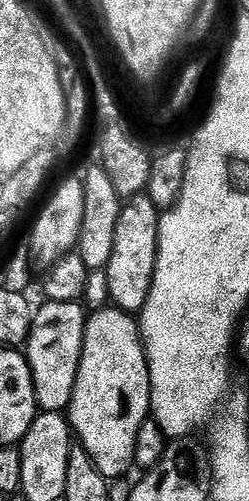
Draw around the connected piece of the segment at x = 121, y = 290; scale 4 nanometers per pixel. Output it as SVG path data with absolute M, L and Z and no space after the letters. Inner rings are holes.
M150 195L135 196L128 199L121 210L121 218L117 218L117 235L113 238L113 258L109 258L106 274L109 278L109 294L111 304L123 312L142 313L145 302L149 302L149 290L153 286L153 274L157 270L157 250L159 249L159 217L161 208L154 204Z

